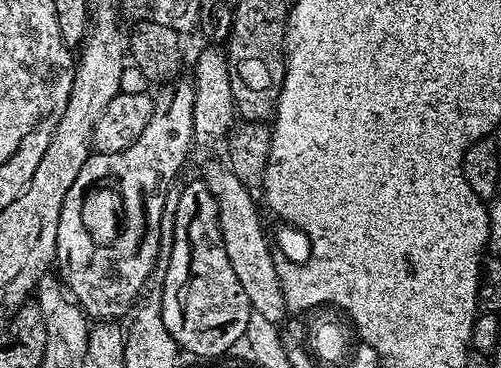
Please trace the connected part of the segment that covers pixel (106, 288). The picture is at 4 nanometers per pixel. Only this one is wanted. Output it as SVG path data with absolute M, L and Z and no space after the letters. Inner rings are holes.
M181 76L164 83L158 90L161 91L153 98L151 120L147 128L139 132L139 140L117 154L90 153L83 168L79 168L79 176L75 176L75 184L71 184L67 200L63 200L63 208L59 212L55 266L61 269L59 277L73 301L93 320L121 320L142 297L160 252L162 213L156 205L145 210L145 198L160 199L163 191L173 186L173 177L180 172L189 149L195 146L192 126L195 92L192 81Z

